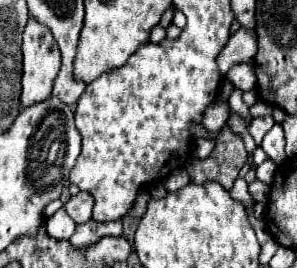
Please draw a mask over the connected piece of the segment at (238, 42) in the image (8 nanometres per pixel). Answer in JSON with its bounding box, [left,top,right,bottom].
[217,28,257,74]

